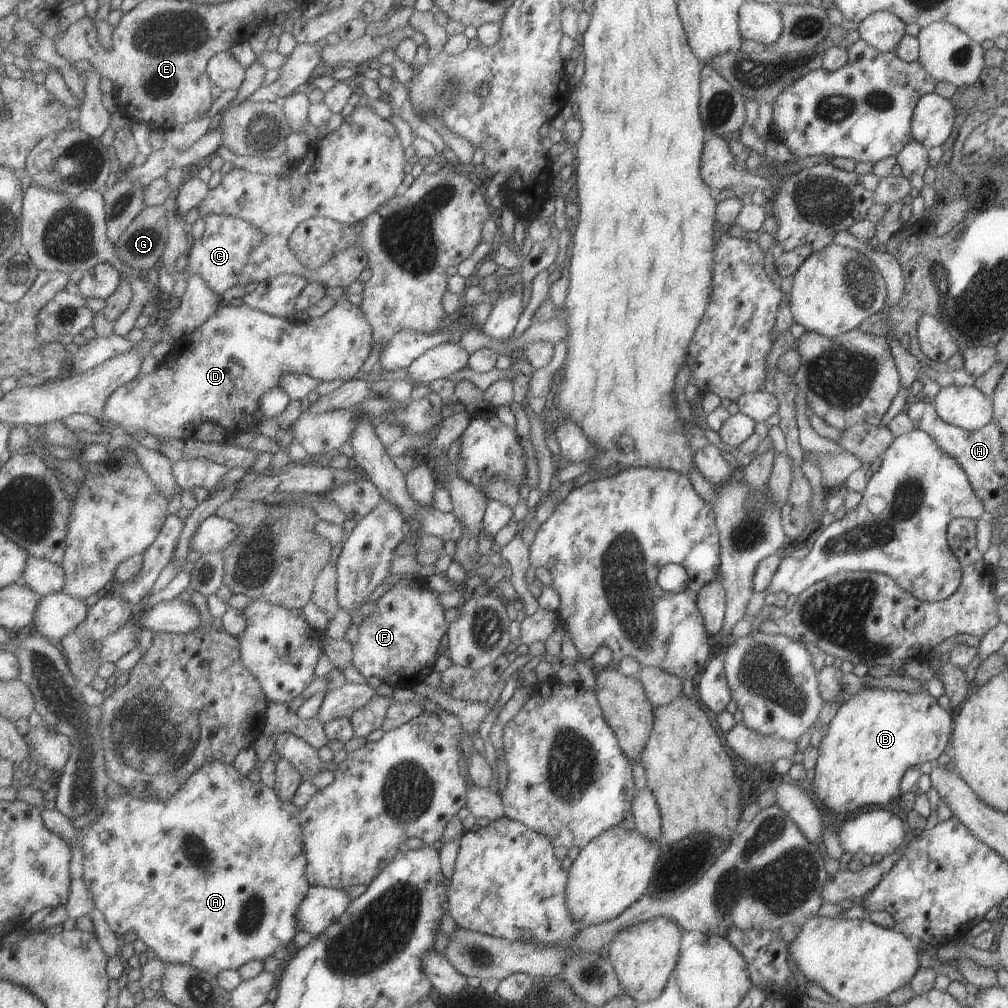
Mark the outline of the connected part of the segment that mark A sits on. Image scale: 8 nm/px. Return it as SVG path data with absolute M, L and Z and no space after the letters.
M223 761L207 763L197 771L179 792L168 801L159 799L140 799L129 792L113 796L105 807L101 818L90 827L85 827L83 879L87 890L93 896L95 907L106 916L109 928L121 939L129 930L133 930L137 938L151 947L161 960L179 965L191 965L208 973L219 974L222 970L235 969L253 959L265 960L275 954L279 948L289 945L298 930L298 908L308 895L312 884L307 877L307 855L304 849L304 832L300 823L301 809L293 802L280 799L275 789L256 783L248 776L239 774L235 766Z

